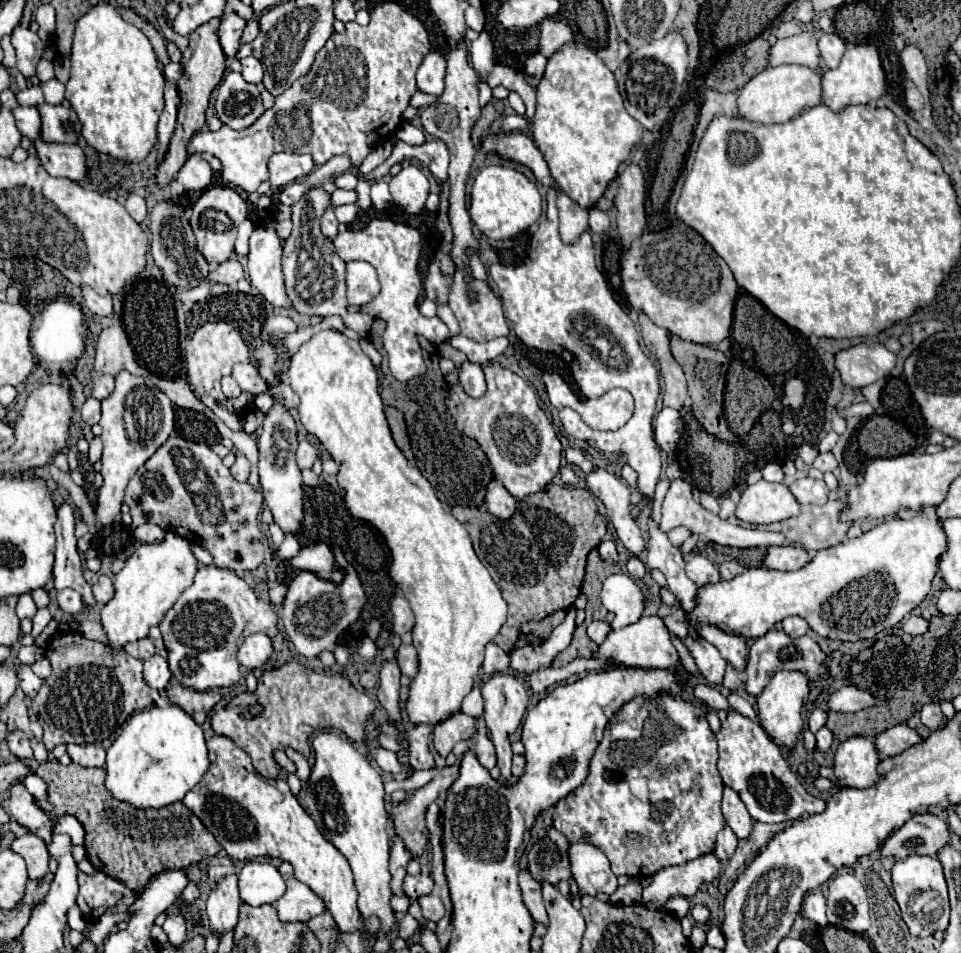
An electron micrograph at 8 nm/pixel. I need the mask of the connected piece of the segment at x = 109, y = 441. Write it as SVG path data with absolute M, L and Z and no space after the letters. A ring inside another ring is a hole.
M121 370L115 376L115 390L101 400L101 420L99 426L103 428L103 486L99 490L97 500L97 516L101 524L111 524L119 514L119 506L123 502L123 492L129 478L143 466L149 456L169 438L175 428L175 412L171 400L155 386L149 386L145 378L133 376L127 370ZM131 410L131 420L127 416Z

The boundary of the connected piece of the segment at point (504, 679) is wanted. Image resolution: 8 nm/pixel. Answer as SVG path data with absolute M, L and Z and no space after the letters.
M497 672L491 678L487 678L481 686L481 694L485 700L485 722L491 734L491 740L497 748L497 766L501 770L501 776L505 782L509 782L511 778L511 744L509 744L509 734L515 732L527 712L527 704L529 704L529 696L527 690L523 686L523 682L513 674L513 672Z

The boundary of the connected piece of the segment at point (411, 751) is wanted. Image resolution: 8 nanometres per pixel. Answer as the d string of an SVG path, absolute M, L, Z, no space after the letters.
M391 722L379 724L377 742L381 748L395 754L405 752L413 770L429 770L435 766L433 754L429 748L433 726L395 726Z

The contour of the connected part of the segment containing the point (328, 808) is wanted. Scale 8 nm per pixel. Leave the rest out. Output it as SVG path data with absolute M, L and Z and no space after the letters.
M319 732L311 746L315 750L315 764L303 788L307 812L353 870L363 926L371 934L377 934L377 930L389 932L395 926L395 914L389 906L393 896L389 888L389 814L383 802L385 790L381 774L349 740L333 732Z

